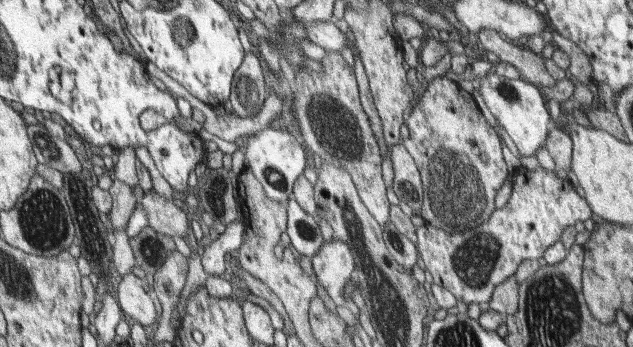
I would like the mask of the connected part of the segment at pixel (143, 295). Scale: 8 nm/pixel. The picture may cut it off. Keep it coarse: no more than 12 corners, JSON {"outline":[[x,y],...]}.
{"outline":[[133,273],[119,283],[117,299],[127,318],[157,323],[151,286]]}

